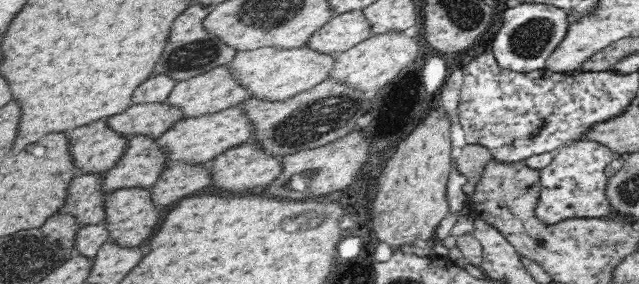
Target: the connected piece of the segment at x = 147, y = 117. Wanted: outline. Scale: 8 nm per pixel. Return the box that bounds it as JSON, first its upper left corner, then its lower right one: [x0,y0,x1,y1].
[109,100,185,138]

